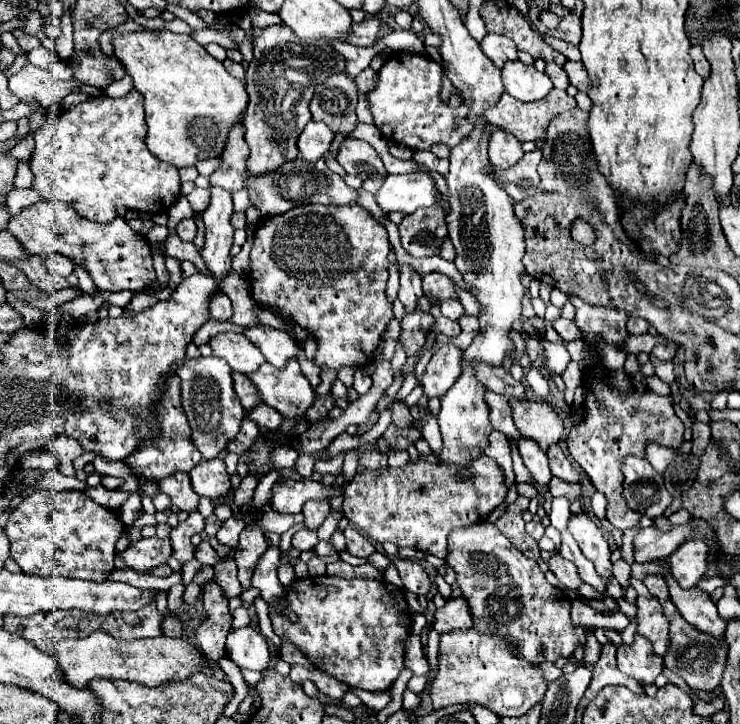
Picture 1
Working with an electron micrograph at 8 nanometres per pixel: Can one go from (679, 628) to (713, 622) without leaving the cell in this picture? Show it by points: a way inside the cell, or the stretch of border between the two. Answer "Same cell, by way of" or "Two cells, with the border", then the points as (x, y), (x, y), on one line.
Two cells, with the border (669, 590), (677, 611), (680, 612), (688, 624), (697, 628), (700, 632), (704, 632), (704, 634), (716, 637), (718, 640), (724, 639)

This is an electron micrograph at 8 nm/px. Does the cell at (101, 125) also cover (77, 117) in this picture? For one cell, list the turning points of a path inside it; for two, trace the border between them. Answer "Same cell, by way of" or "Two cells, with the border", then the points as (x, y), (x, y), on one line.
Same cell, by way of (86, 129)

